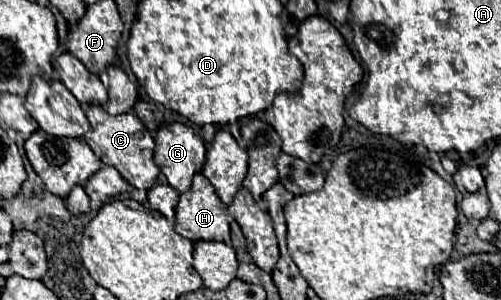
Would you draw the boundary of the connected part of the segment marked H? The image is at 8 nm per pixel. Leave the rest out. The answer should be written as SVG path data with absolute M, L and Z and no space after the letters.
M195 174L193 186L185 194L179 196L175 218L177 218L175 232L191 242L201 242L201 240L219 240L219 242L227 242L227 244L231 242L227 206L219 200L219 196L215 194L215 188L203 174Z

